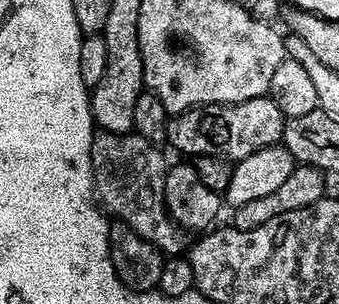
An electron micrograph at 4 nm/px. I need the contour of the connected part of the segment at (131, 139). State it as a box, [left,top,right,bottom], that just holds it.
[93,131,168,238]

